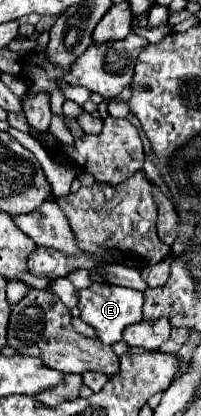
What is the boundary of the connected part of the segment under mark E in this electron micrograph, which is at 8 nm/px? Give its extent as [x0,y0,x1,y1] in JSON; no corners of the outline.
[78,283,144,345]

